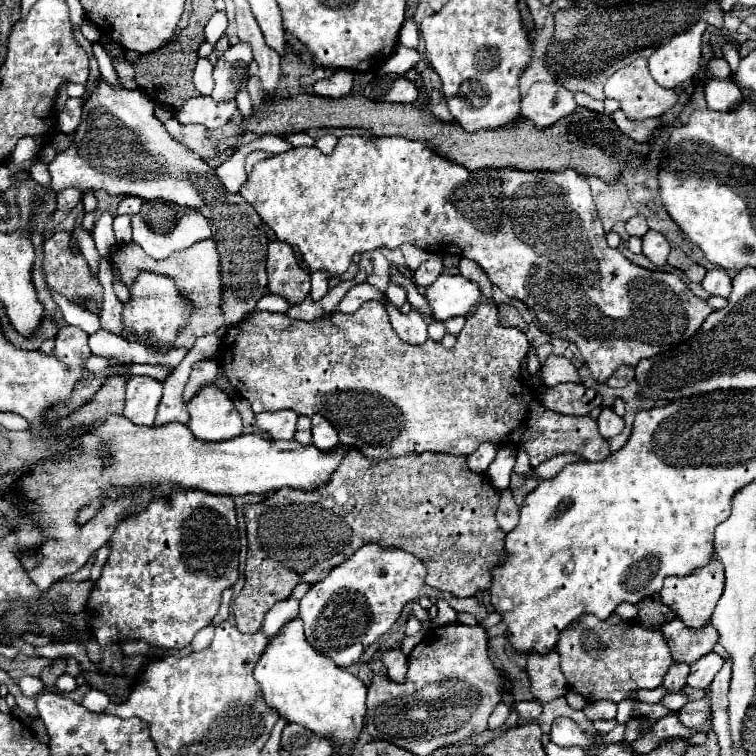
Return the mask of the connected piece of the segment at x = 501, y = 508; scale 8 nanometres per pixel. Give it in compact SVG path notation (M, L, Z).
M506 489L500 495L500 505L498 505L498 513L496 513L500 529L502 531L512 531L518 525L518 517L520 517L520 509L518 509L510 489Z

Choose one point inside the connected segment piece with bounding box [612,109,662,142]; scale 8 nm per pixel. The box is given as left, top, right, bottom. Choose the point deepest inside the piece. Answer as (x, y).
(640, 131)

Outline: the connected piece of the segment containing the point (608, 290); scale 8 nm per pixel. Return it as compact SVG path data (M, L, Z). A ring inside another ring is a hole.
M346 135L346 137L338 139L338 145L332 151L332 155L324 155L316 147L294 147L286 153L272 155L268 159L256 163L248 181L240 189L240 197L244 197L244 201L250 203L256 209L260 219L276 233L276 237L280 241L292 245L294 249L298 249L298 253L302 253L302 259L304 259L304 263L308 265L310 271L326 269L326 271L330 271L330 275L340 275L348 269L348 265L350 265L350 261L356 253L372 251L372 249L378 249L378 247L396 249L402 243L410 243L410 245L430 249L430 251L440 251L440 253L458 253L462 257L468 257L468 259L476 261L486 271L490 281L494 285L498 285L510 299L518 299L530 311L534 311L536 319L540 321L540 325L544 327L546 333L558 335L558 337L574 343L580 349L580 353L582 353L582 357L584 357L584 361L590 369L592 379L598 381L598 383L606 383L610 379L610 375L620 365L636 367L640 359L654 357L662 351L668 351L676 343L688 341L698 331L698 327L702 325L706 315L714 311L704 299L696 297L678 275L638 267L638 265L630 263L620 253L620 249L608 247L604 227L600 223L600 217L596 213L596 207L594 207L594 201L592 201L592 195L590 195L590 185L588 185L586 177L578 175L574 169L566 169L566 171L558 171L558 173L516 171L516 169L480 169L480 171L474 171L474 183L468 183L470 177L472 177L472 173L466 167L432 153L420 141L408 141L408 139L398 137L398 135L394 135L394 137L374 137L374 141L370 141L366 137Z

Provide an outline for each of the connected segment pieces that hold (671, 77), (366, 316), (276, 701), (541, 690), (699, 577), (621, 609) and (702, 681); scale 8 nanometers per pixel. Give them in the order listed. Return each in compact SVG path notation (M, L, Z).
M698 21L692 29L676 35L672 41L660 45L650 61L650 75L662 87L675 88L690 80L700 67L700 35L704 35L706 23Z
M368 301L364 303L356 313L332 313L330 317L324 319L314 319L310 323L300 321L300 319L288 319L280 313L268 313L268 311L260 311L256 313L252 319L244 319L240 323L236 323L228 335L222 339L220 343L220 361L226 369L226 375L230 379L230 383L240 391L242 397L246 397L252 405L252 411L262 413L262 411L278 411L278 409L292 409L298 415L308 415L312 417L314 413L324 415L338 431L340 435L340 443L354 447L358 451L362 451L366 457L374 457L374 459L390 459L390 457L398 457L398 455L406 455L406 453L424 453L424 451L432 451L432 453L450 453L450 455L470 455L476 451L476 447L484 441L494 441L494 443L508 443L508 445L522 445L526 449L526 453L530 455L530 465L536 467L540 463L544 463L546 459L558 455L558 453L576 453L586 461L602 461L608 457L610 449L608 443L598 435L598 427L596 421L588 415L584 417L574 417L574 415L560 415L554 411L548 411L540 405L536 395L530 395L530 391L524 387L524 379L520 375L520 363L528 353L528 339L522 331L514 329L514 327L502 327L498 323L498 315L496 315L496 307L488 305L488 303L480 303L476 307L476 311L466 319L464 329L458 335L456 347L454 349L444 349L440 343L436 341L426 341L424 345L408 345L404 341L400 341L400 337L396 335L396 331L390 325L386 307L380 301Z
M300 617L284 623L268 641L256 663L254 677L262 687L268 707L276 709L288 723L298 723L322 737L332 737L332 743L340 751L348 751L358 739L366 715L366 685L308 645Z
M554 649L546 655L532 651L526 669L532 681L532 693L538 701L554 701L568 692L567 681L560 671L560 655Z
M714 559L712 563L694 571L688 577L666 577L664 587L660 591L660 597L672 611L676 611L676 615L684 621L686 627L702 629L704 625L708 625L710 615L712 615L712 611L722 595L722 589L724 589L724 569L722 569L720 561Z
M620 603L614 611L614 615L620 617L620 619L634 619L636 613L638 613L638 607L632 605L632 603Z
M708 653L702 659L698 659L694 665L690 665L690 675L688 675L688 685L690 687L698 687L698 689L706 689L714 675L720 671L724 659L718 653Z

